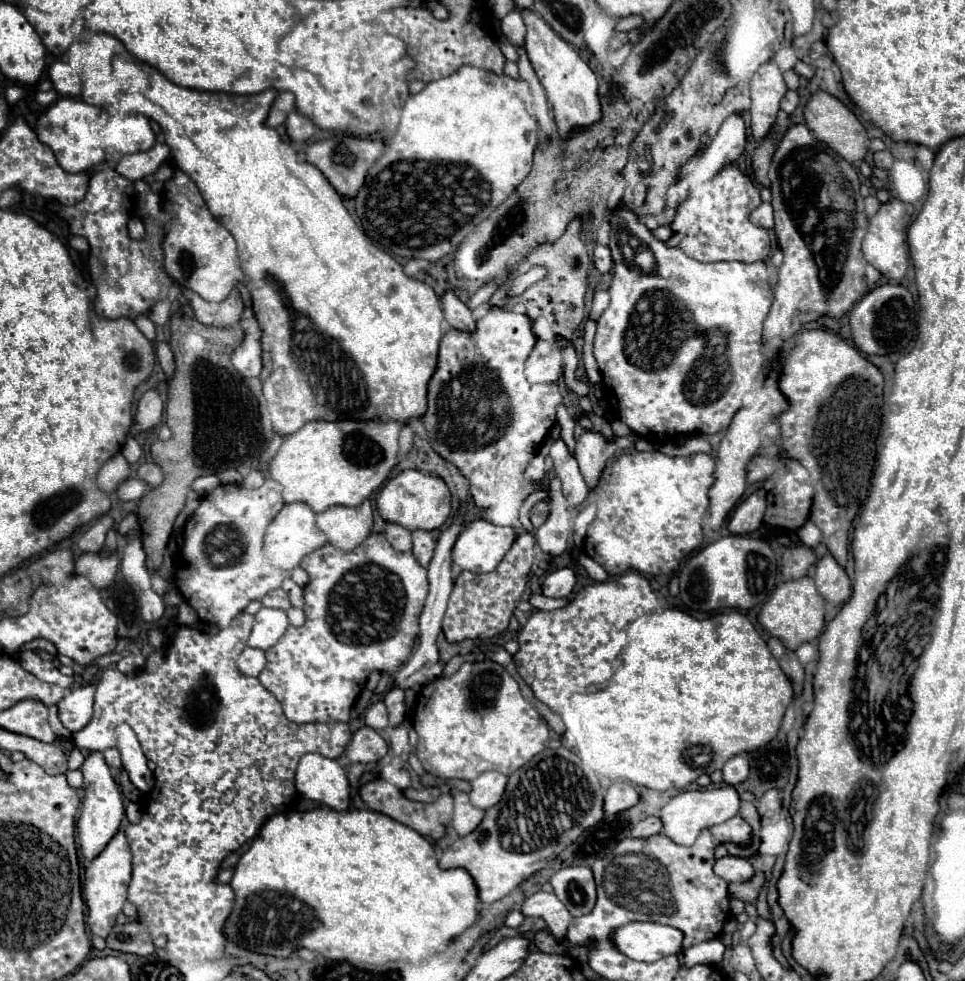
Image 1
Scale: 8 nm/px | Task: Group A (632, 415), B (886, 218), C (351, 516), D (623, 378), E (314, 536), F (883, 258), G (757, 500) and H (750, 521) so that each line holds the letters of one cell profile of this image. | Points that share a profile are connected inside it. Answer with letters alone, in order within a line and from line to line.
A D
B F
C
E
G H

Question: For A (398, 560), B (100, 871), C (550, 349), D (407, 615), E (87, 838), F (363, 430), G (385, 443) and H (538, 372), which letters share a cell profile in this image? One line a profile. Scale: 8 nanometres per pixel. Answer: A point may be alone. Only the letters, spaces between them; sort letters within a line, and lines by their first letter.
A D
B
C H
E
F G

